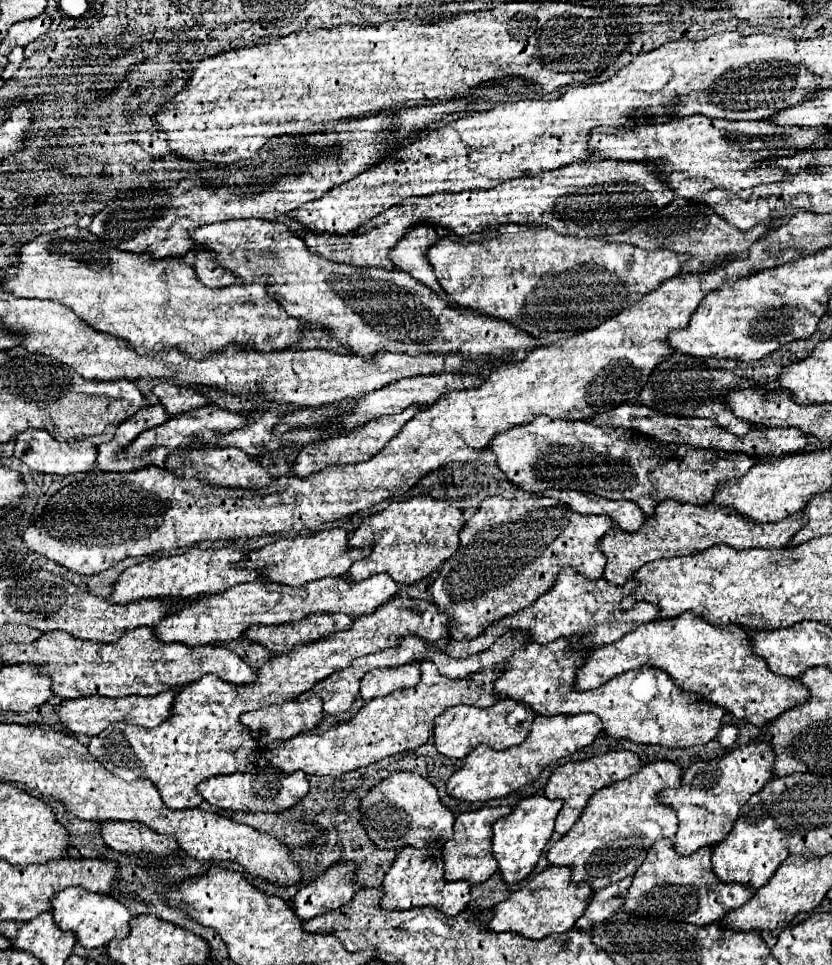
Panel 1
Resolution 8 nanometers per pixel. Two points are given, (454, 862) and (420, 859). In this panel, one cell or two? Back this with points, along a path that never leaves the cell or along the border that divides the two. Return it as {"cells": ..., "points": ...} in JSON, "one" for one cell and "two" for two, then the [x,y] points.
{"cells":"two","points":[[440,853],[442,855],[444,864],[444,879],[447,882],[465,881],[468,882],[470,885]]}

